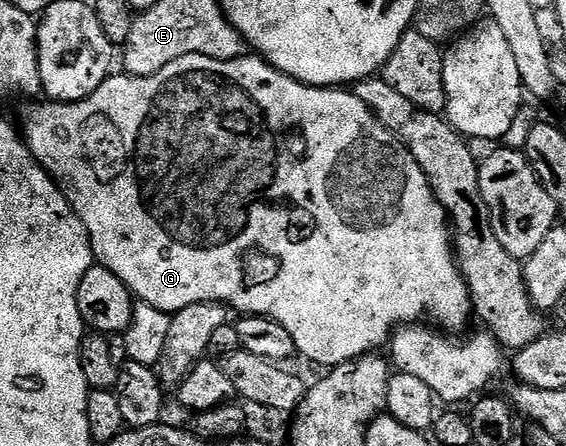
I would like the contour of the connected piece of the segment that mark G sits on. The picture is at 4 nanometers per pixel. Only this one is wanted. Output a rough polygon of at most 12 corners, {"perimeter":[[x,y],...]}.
{"perimeter":[[189,55],[24,142],[135,300],[322,369],[472,319],[350,89]]}

